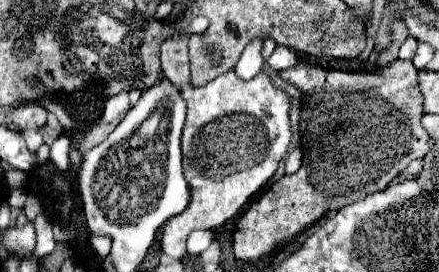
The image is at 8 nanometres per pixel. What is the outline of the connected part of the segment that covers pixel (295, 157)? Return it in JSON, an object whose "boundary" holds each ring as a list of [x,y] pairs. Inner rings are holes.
{"boundary":[[[294,148],[294,150],[288,154],[288,160],[286,160],[286,174],[298,172],[300,164],[302,164],[302,150],[300,150],[300,148]]]}

